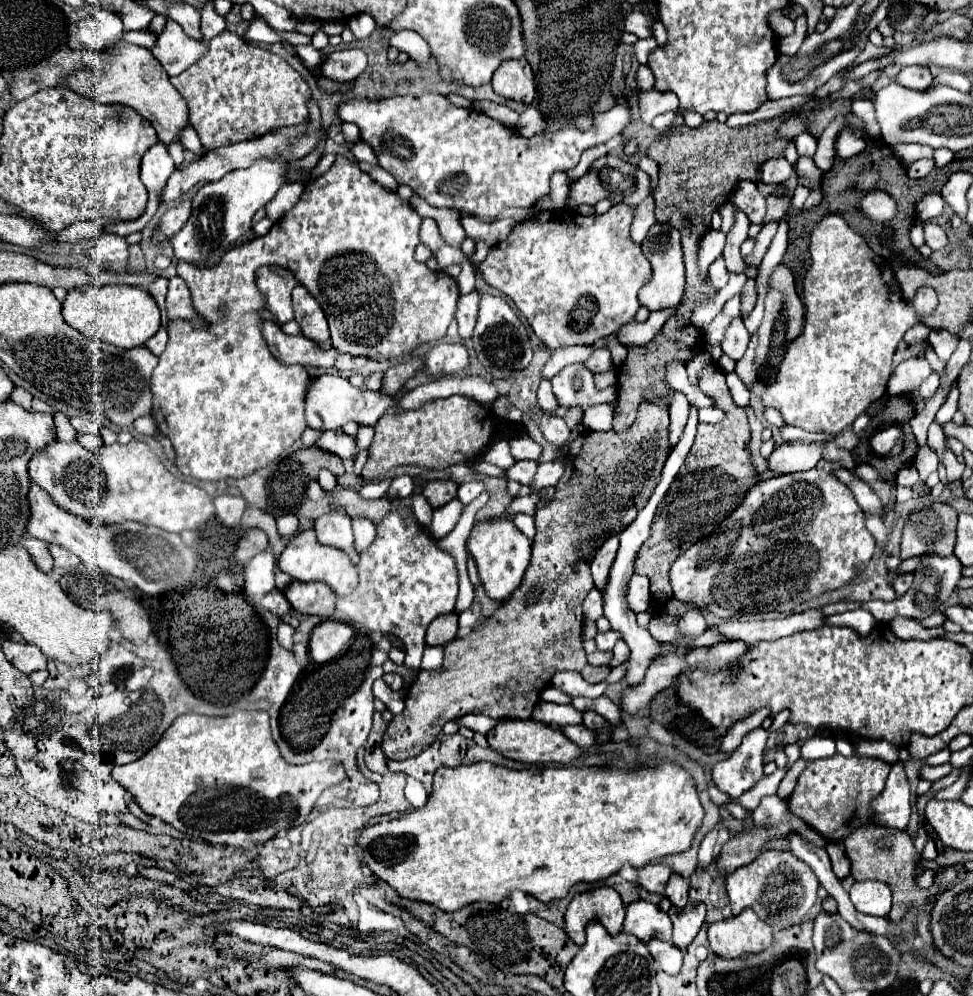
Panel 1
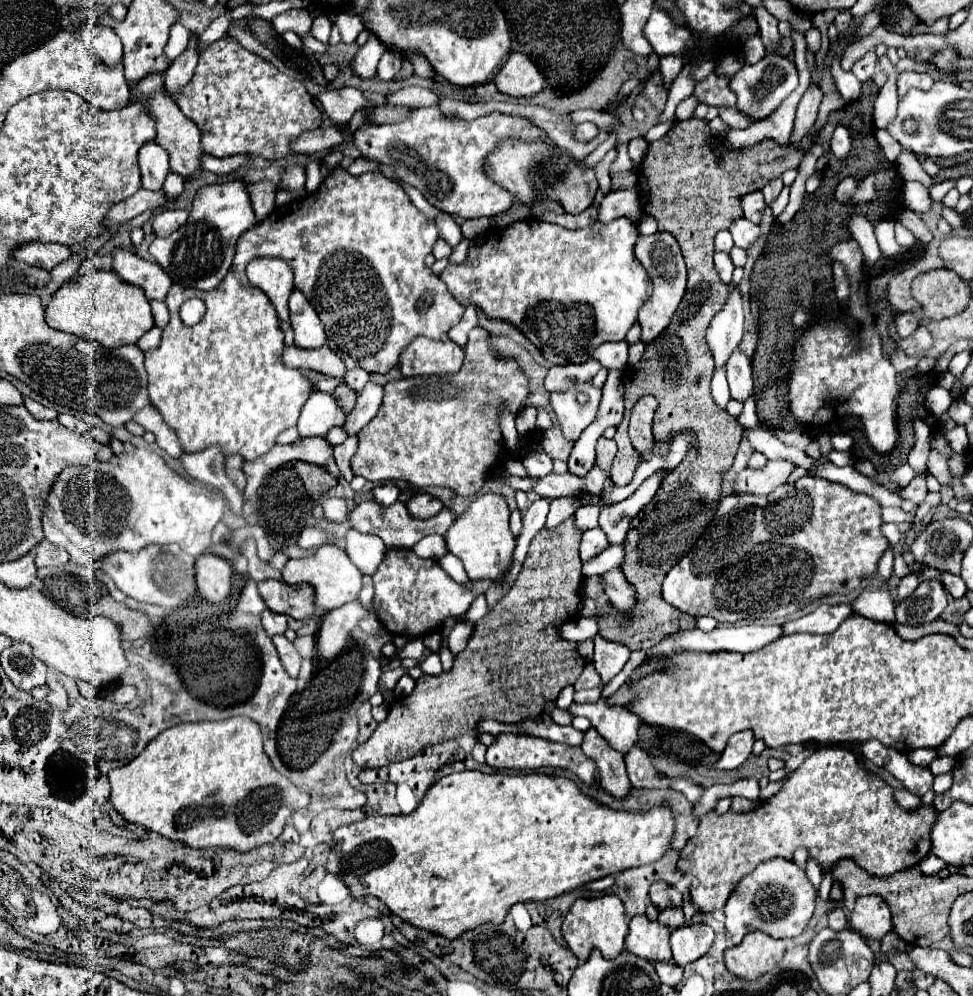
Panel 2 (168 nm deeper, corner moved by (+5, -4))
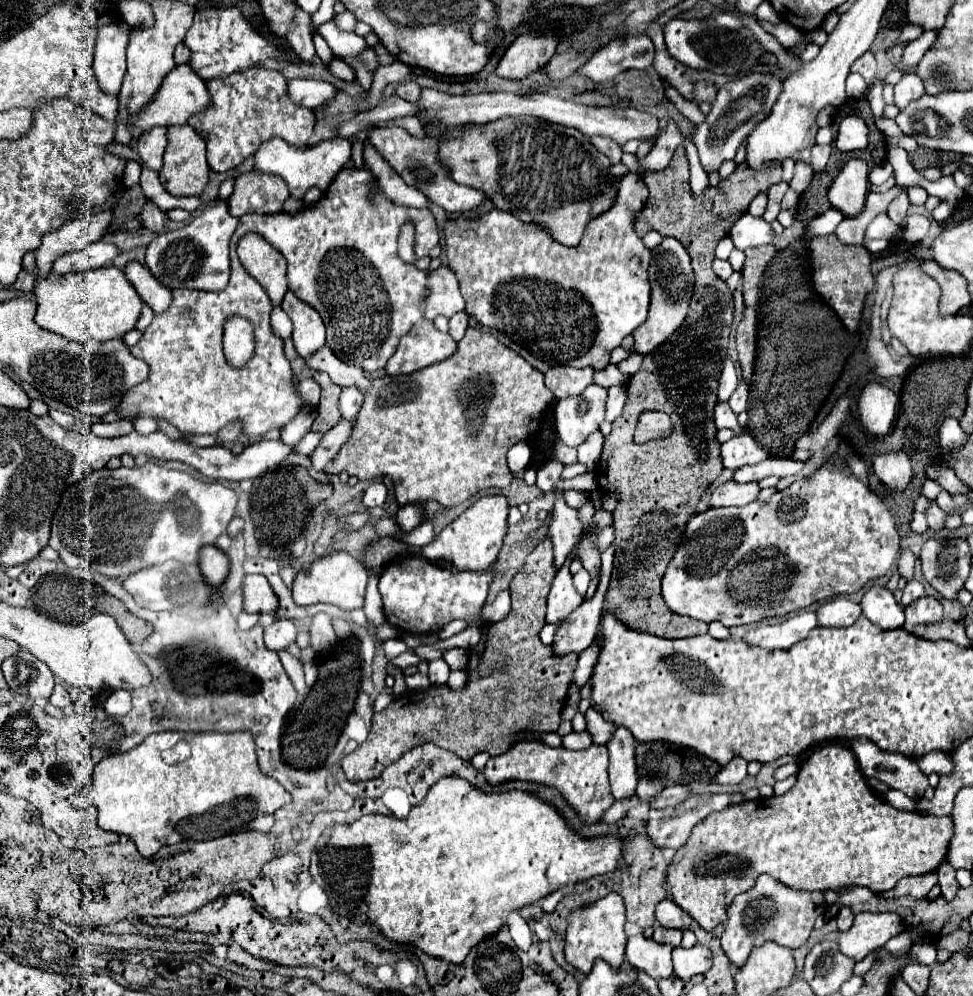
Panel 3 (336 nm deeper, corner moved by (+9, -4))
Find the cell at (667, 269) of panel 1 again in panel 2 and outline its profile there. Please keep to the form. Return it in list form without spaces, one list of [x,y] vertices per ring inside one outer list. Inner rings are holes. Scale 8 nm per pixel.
[[[659,232],[655,236],[639,236],[637,246],[635,246],[635,256],[653,280],[653,296],[639,310],[639,324],[643,328],[641,340],[647,344],[655,340],[661,334],[661,330],[667,328],[667,324],[671,322],[671,316],[679,308],[679,302],[685,294],[687,272],[685,272],[685,262],[683,262],[679,244],[669,232]]]

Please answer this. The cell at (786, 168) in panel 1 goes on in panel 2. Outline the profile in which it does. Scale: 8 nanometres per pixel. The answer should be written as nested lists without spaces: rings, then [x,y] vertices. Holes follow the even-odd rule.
[[[771,178],[771,182],[767,182],[767,186],[763,186],[763,196],[765,196],[765,202],[767,204],[771,204],[775,198],[777,198],[777,194],[781,192],[781,188],[783,188],[783,180],[781,178]]]

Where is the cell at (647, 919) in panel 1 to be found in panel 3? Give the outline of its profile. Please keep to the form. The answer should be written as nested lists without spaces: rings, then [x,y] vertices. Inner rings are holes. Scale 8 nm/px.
[[[643,934],[629,938],[627,942],[627,962],[643,970],[655,980],[663,980],[673,976],[673,964],[671,964],[671,946],[667,944],[655,944],[653,940],[643,938]]]

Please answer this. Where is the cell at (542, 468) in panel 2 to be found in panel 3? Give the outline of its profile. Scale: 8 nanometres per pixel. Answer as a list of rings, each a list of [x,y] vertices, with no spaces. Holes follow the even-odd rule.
[[[555,460],[541,466],[537,470],[537,488],[543,492],[553,492],[555,484],[561,480],[561,472],[563,472],[563,464]]]

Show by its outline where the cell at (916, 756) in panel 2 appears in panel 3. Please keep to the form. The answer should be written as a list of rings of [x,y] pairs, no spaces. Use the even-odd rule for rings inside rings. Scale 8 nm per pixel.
[[[931,752],[931,754],[925,754],[923,758],[917,760],[919,768],[923,774],[951,774],[953,770],[953,762],[951,762],[951,754],[945,754],[945,752]]]

